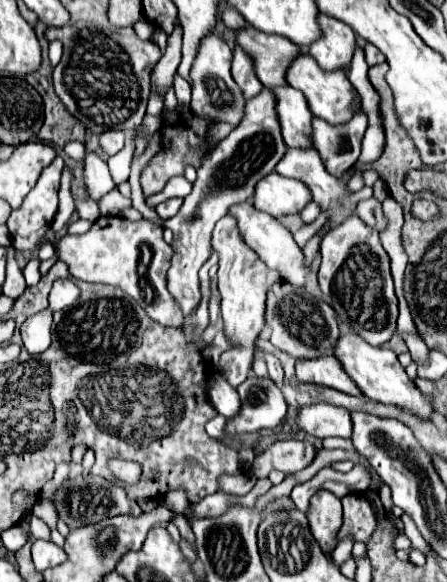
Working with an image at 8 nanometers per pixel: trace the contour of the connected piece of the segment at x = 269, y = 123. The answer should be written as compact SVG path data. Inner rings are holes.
M262 89L254 99L246 103L240 125L218 143L218 149L214 149L198 169L198 179L194 181L192 193L184 199L182 209L164 221L164 227L170 227L174 233L174 257L168 269L168 291L180 305L184 317L188 317L202 301L198 271L210 257L210 233L216 221L228 213L230 205L252 199L254 185L264 175L274 171L284 151L286 145L280 137L280 125L276 121L274 97L268 89Z

